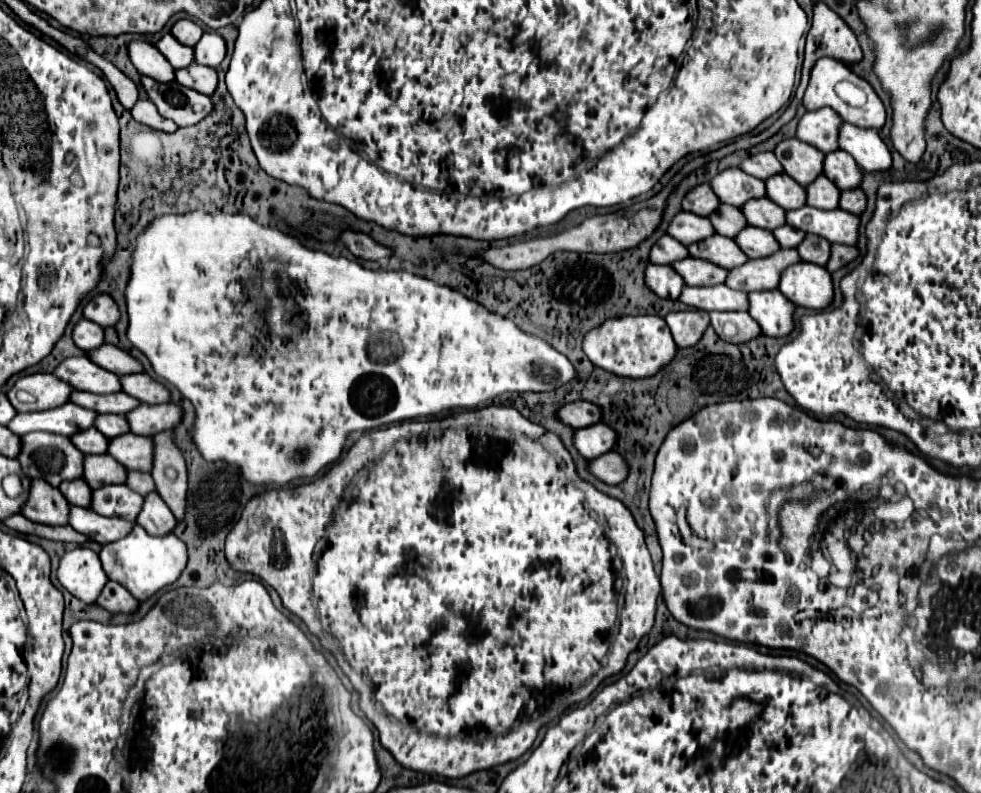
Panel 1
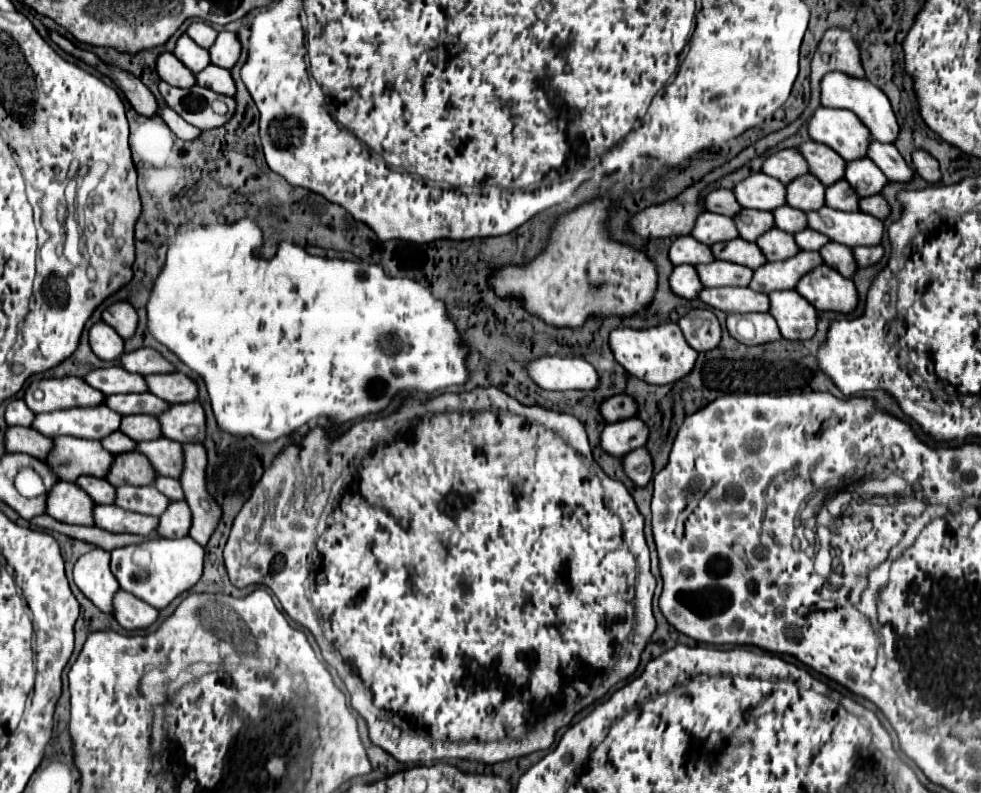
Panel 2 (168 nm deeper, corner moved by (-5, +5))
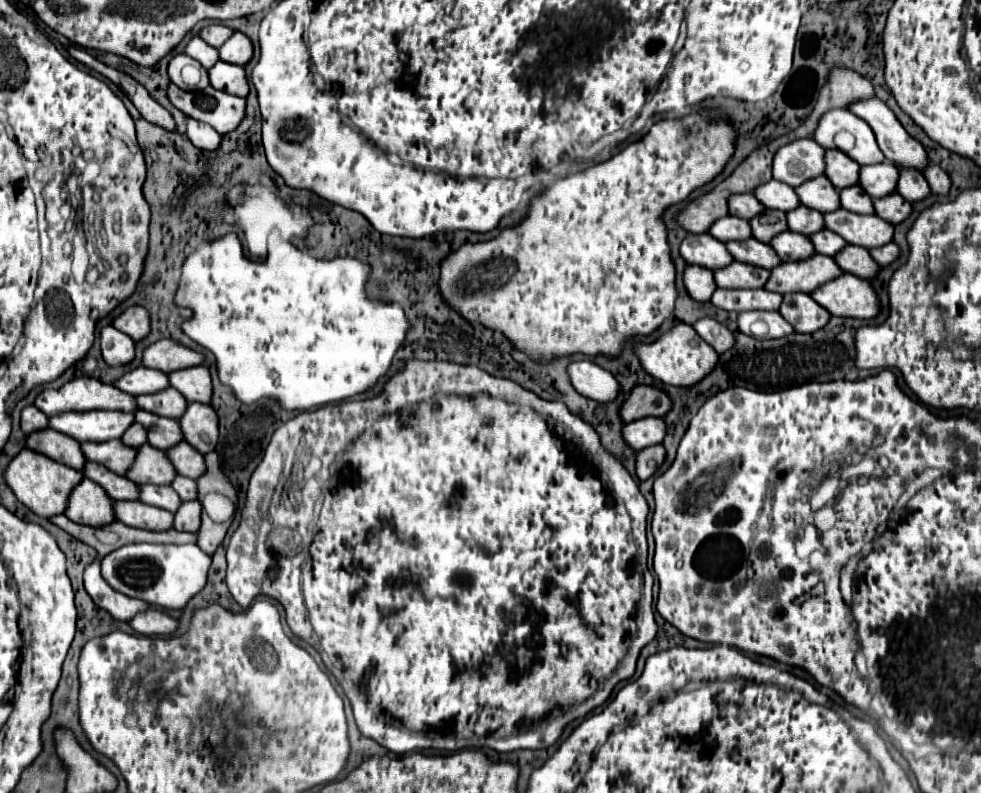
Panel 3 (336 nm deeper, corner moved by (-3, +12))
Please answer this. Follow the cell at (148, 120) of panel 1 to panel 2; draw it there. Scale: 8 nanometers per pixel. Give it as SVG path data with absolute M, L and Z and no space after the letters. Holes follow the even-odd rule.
M170 107L160 109L158 113L160 113L160 117L166 121L166 125L172 129L172 133L174 133L176 137L180 137L180 139L184 139L184 141L194 141L194 139L198 139L198 137L202 135L200 129L192 127L190 123L186 123L186 121L184 121L176 111L172 111Z

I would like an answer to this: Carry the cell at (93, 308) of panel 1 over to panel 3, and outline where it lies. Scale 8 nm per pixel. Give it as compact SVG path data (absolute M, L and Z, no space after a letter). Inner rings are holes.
M130 306L112 322L114 328L128 334L132 340L142 340L150 332L150 318L146 308L142 306Z

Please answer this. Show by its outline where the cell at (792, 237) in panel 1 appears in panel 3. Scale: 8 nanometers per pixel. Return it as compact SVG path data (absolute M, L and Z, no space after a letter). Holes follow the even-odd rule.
M822 228L822 230L814 232L814 234L810 234L808 238L810 238L810 242L814 244L816 252L822 252L822 254L826 254L826 256L834 256L840 248L846 246L846 240L842 240L838 234L834 234L834 232L826 230L826 228Z

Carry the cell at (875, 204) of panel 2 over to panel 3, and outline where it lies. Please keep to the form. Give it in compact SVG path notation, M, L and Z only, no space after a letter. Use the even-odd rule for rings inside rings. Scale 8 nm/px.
M892 192L888 196L882 196L882 198L876 198L874 200L874 210L880 218L884 218L886 222L890 224L900 224L902 220L906 220L912 212L912 204L898 194L898 192Z

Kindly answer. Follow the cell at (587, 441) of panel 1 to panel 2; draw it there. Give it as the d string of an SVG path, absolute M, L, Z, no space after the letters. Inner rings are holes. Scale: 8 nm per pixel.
M634 417L634 419L624 419L618 423L606 425L602 431L602 443L600 445L610 455L624 457L632 449L644 447L648 443L648 437L650 437L648 425L642 419Z

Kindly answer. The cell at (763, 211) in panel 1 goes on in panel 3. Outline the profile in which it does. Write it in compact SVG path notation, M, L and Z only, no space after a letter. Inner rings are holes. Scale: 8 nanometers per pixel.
M798 206L790 212L786 212L788 218L788 230L798 232L798 234L812 234L824 228L824 220L822 220L822 212L818 210L810 210L806 206Z

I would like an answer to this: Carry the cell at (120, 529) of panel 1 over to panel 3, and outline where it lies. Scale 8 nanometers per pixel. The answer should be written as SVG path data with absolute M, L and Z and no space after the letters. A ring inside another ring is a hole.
M138 500L114 502L114 516L126 526L144 528L144 530L168 530L172 528L174 514L164 512L162 508L142 504Z

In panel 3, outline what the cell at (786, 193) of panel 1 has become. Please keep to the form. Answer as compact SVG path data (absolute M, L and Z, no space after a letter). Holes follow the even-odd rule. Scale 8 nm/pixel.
M816 176L814 180L800 184L796 188L796 194L800 198L800 204L820 210L822 214L840 208L838 190L832 186L832 182L826 176Z

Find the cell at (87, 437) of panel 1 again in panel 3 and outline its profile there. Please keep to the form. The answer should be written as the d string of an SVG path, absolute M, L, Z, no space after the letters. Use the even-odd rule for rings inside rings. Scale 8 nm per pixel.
M132 424L120 438L126 446L132 446L132 448L138 448L140 444L146 442L146 430L140 426L140 424Z

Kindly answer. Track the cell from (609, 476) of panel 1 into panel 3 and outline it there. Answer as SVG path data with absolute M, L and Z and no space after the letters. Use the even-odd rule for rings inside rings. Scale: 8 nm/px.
M656 444L656 446L648 446L644 450L640 450L636 454L636 474L640 480L648 480L656 468L664 462L664 446L662 444Z

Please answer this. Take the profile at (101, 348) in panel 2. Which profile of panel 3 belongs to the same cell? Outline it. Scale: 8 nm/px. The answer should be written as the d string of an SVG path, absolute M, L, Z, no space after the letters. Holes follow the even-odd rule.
M104 326L100 332L100 350L110 366L128 364L134 358L134 342L114 326Z

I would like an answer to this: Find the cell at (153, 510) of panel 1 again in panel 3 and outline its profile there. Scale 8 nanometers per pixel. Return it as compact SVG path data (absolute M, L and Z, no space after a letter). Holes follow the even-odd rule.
M198 500L182 502L182 508L174 512L174 528L180 532L196 532L200 528L202 506Z

